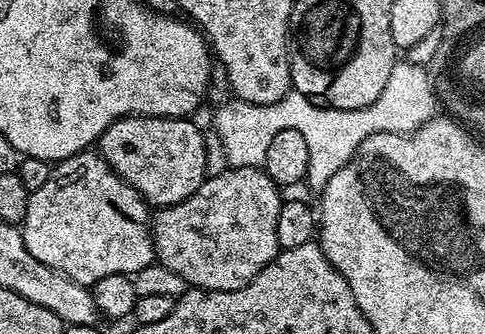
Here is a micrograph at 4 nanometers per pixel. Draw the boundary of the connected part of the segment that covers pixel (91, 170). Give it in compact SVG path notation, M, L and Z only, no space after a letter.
M84 151L58 162L58 164L52 168L49 179L47 179L37 191L33 191L29 194L25 219L21 223L23 246L27 248L29 255L33 255L33 259L45 263L45 267L53 267L53 271L57 271L61 275L73 279L77 283L90 287L97 283L97 279L105 279L105 275L121 275L122 273L133 275L137 271L141 271L145 267L149 267L153 264L156 260L155 240L151 238L151 231L148 225L149 213L147 217L147 212L149 212L149 206L147 202L144 201L143 196L112 171L107 160L103 158L102 153L98 151Z

